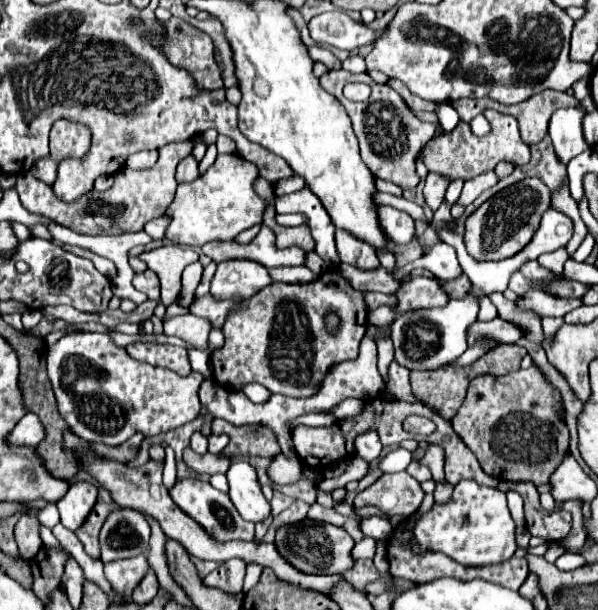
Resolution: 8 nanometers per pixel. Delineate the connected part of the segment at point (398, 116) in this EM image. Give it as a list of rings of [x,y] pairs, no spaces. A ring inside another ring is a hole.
[[[344,69],[328,71],[326,75],[320,77],[320,85],[328,93],[332,93],[336,99],[340,99],[342,105],[346,107],[346,113],[352,119],[354,133],[356,133],[356,137],[360,141],[362,159],[368,165],[368,169],[372,171],[372,175],[380,177],[384,181],[392,181],[402,189],[416,187],[420,183],[420,177],[416,173],[416,159],[418,159],[420,149],[432,139],[436,127],[432,123],[420,121],[408,109],[406,101],[390,85],[378,85],[366,73],[354,75],[354,73],[348,73]],[[352,81],[362,81],[362,83],[368,83],[372,87],[372,95],[370,95],[368,103],[352,103],[342,95],[344,85],[352,83]]]

